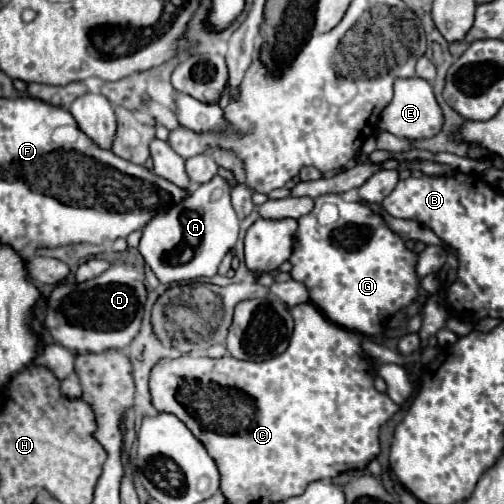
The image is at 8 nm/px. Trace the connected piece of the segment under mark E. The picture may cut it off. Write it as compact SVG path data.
M417 76L407 78L407 80L397 80L393 100L381 112L379 128L395 134L399 138L423 140L423 138L433 138L441 130L441 126L443 126L443 112L435 100L431 84L423 78L417 78Z

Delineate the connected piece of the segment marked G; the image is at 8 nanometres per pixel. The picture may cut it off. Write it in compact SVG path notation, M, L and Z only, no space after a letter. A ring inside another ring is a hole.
M323 194L315 200L315 210L303 218L299 218L299 228L295 232L295 248L289 258L291 262L291 278L305 284L309 290L311 302L333 322L347 330L357 330L361 336L375 336L383 330L387 320L399 310L411 306L421 290L419 276L415 272L417 252L407 248L405 240L395 234L381 214L375 214L363 202L347 202L339 194ZM331 202L339 208L339 220L331 226L323 226L317 222L319 208Z

